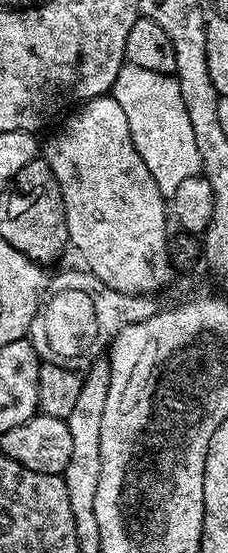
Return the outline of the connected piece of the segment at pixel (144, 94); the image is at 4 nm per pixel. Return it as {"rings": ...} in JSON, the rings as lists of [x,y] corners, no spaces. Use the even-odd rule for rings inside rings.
{"rings":[[[126,64],[116,76],[112,97],[120,108],[124,108],[124,116],[128,116],[134,147],[136,152],[140,152],[144,164],[148,164],[156,188],[160,188],[162,197],[167,200],[176,196],[180,183],[188,180],[188,176],[196,176],[202,169],[200,152],[196,152],[192,136],[192,120],[188,120],[177,77]]]}

